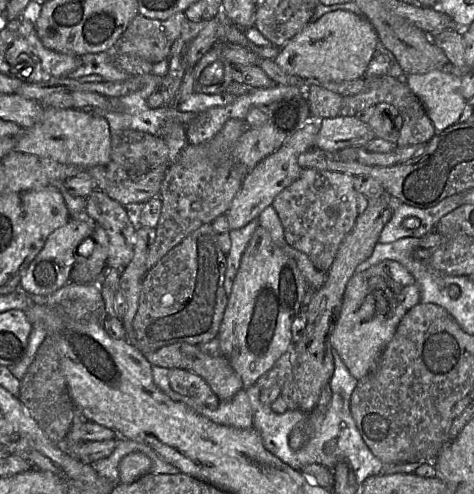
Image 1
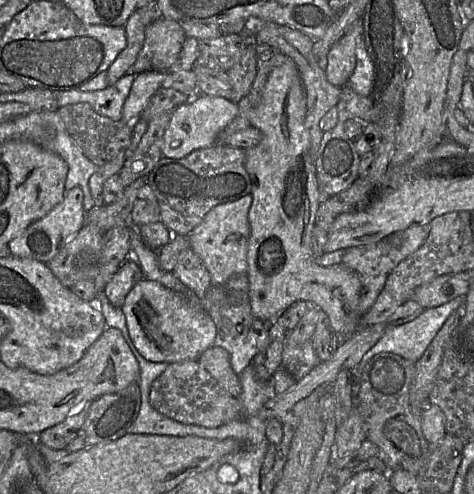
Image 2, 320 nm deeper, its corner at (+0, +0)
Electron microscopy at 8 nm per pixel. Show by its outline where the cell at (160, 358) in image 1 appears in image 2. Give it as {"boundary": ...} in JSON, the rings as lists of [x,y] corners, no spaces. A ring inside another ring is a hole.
{"boundary":[[[214,345],[205,350],[197,361],[232,397],[240,395],[238,375],[232,369],[229,353],[224,348]]]}

